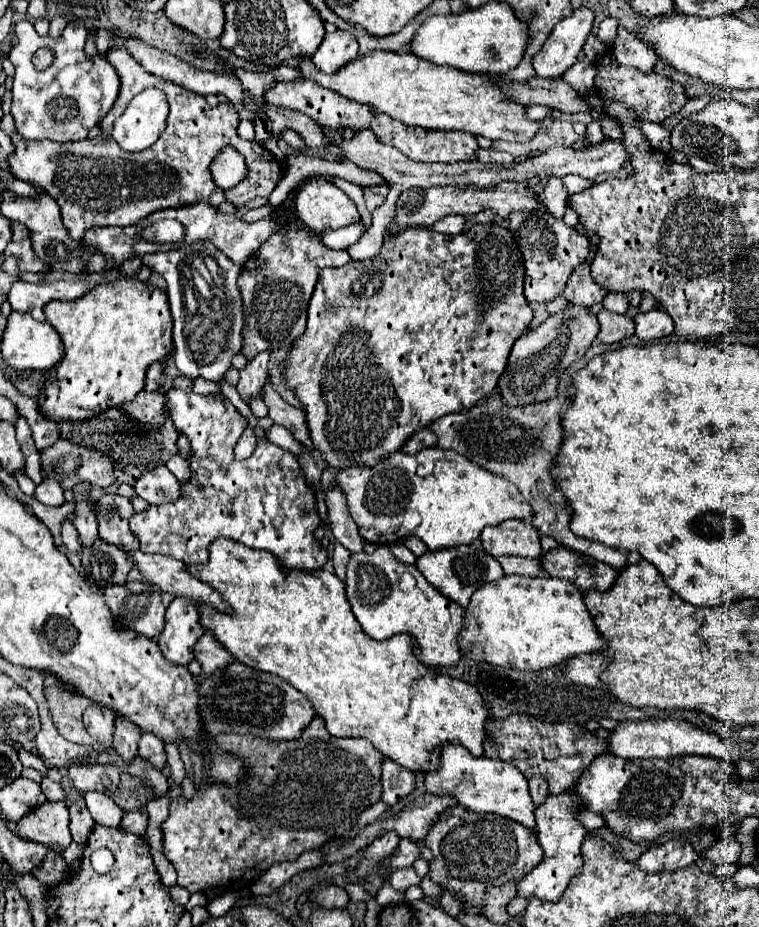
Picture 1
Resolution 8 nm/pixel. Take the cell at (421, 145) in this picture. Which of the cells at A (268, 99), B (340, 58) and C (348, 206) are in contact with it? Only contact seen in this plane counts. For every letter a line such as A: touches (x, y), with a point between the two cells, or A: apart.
A: touches (371, 118)
B: apart
C: apart

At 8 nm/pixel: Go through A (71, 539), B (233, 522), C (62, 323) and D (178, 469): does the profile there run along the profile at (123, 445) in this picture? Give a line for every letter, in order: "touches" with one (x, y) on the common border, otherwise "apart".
A: apart
B: touches (171, 418)
C: touches (92, 417)
D: touches (170, 457)

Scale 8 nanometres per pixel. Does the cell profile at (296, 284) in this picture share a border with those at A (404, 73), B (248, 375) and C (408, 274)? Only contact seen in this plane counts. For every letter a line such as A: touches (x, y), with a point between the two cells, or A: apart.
A: apart
B: touches (258, 353)
C: touches (311, 296)

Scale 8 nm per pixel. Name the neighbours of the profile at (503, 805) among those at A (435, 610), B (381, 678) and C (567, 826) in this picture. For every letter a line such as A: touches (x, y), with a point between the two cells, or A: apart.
A: apart
B: touches (464, 746)
C: touches (534, 817)

